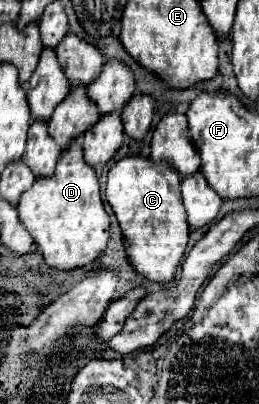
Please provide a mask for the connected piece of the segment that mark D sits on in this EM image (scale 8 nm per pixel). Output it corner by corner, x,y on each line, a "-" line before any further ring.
73,140
57,160
57,170
49,180
35,180
29,192
21,194
19,216
31,232
45,262
55,270
73,270
93,262
109,240
109,214
99,196
99,176
85,164
79,140

